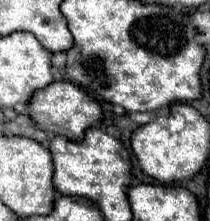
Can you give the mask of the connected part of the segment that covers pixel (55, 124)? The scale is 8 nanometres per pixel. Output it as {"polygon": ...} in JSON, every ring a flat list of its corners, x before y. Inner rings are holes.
{"polygon":[[51,82,49,86,39,88,29,98,27,114,35,122,35,126,47,134,59,134,69,140,81,140,85,128,89,128,101,118,101,106,71,82]]}

